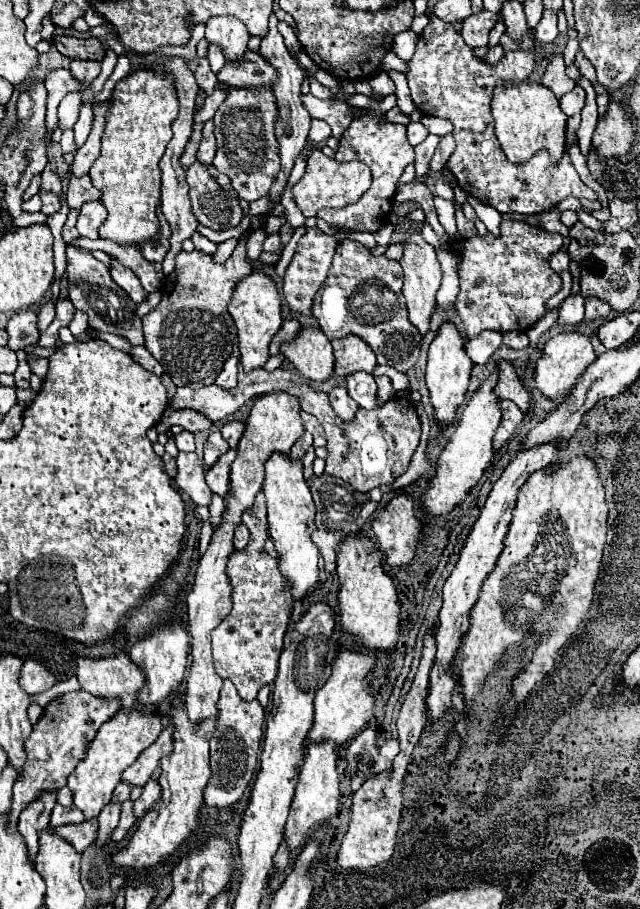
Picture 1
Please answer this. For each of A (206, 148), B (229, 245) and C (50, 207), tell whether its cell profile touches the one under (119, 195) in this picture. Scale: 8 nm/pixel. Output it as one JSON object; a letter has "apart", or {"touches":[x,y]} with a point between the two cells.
{"A":"apart","B":"apart","C":"apart"}

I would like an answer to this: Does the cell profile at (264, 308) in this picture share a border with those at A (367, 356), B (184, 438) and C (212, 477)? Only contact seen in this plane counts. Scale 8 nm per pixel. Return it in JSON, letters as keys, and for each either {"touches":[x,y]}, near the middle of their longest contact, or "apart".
{"A":"apart","B":"apart","C":"apart"}

